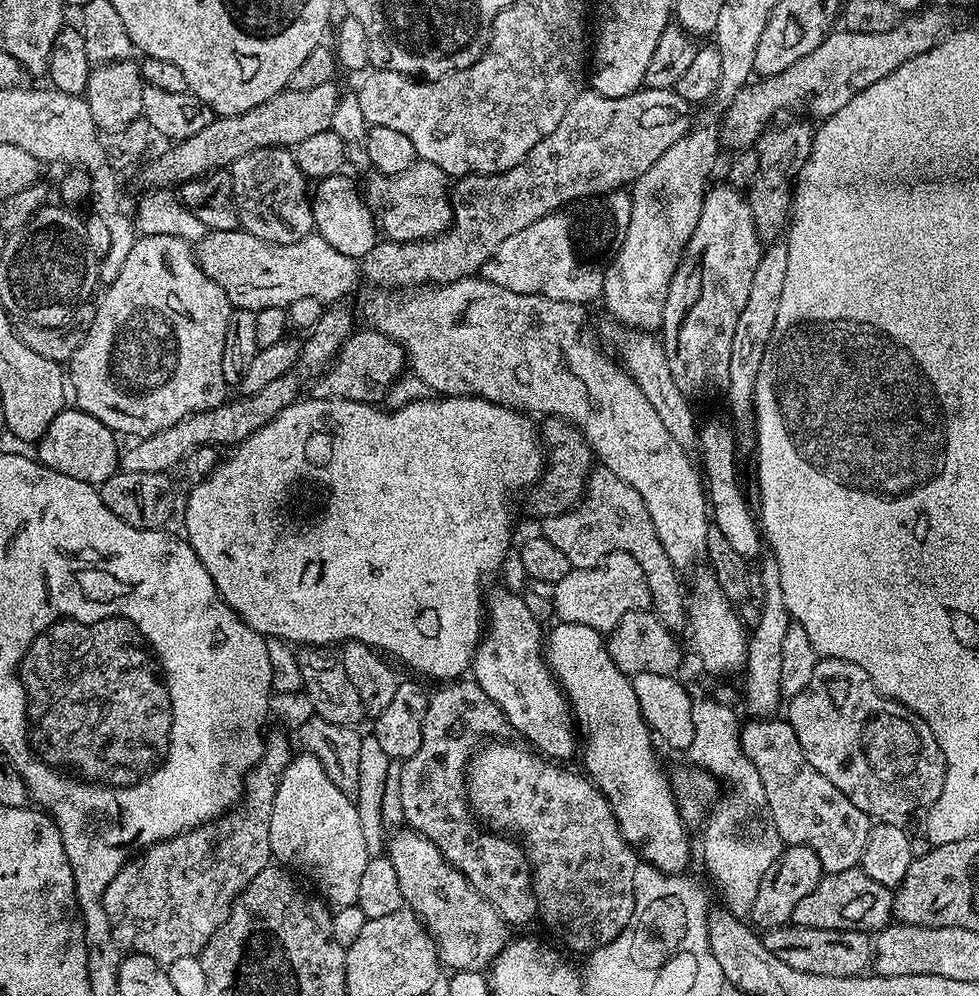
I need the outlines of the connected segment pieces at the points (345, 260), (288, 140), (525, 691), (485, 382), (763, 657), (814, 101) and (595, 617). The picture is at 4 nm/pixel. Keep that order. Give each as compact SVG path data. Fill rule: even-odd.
M209 230L203 240L199 241L194 248L196 260L200 263L200 269L208 275L214 282L218 282L218 286L222 286L222 290L226 294L226 298L232 304L233 308L251 308L259 310L261 308L282 308L287 309L289 304L297 302L298 298L314 298L321 302L340 302L343 296L348 296L356 288L356 283L361 283L362 273L358 267L357 261L346 254L338 254L338 250L334 250L334 246L330 246L330 242L326 242L319 234L313 234L302 238L293 244L271 244L262 238L258 238L254 234L243 230L222 230L214 232Z
M335 83L326 86L314 86L314 90L294 90L274 94L274 98L266 98L262 106L254 106L254 110L246 110L241 116L216 116L206 126L206 130L194 134L194 138L173 143L169 152L152 160L140 172L140 180L152 190L168 190L173 186L181 186L190 180L206 177L220 169L227 169L238 158L246 158L246 154L254 154L254 150L263 148L286 148L306 142L306 138L314 138L314 134L322 134L322 130L332 127L334 110L342 95Z
M497 586L486 596L486 627L472 656L471 679L500 707L507 727L521 732L539 755L568 762L578 752L578 732L567 696L556 683L545 656L546 636L524 596Z
M468 276L465 280L455 280L449 284L425 284L415 288L405 288L400 291L392 290L376 290L373 296L369 298L368 305L365 306L364 312L368 315L368 320L373 329L382 334L386 334L394 342L398 342L404 347L404 355L406 364L409 369L420 375L420 380L428 388L433 388L433 393L440 396L477 396L483 400L489 400L495 404L505 404L508 408L523 410L528 414L543 414L544 416L560 416L564 420L569 420L575 428L579 428L588 440L588 444L593 450L595 459L601 465L622 478L622 482L626 482L630 486L634 486L634 490L638 490L638 494L642 494L642 500L646 502L646 510L650 510L650 520L654 522L654 530L658 530L658 538L662 542L662 546L666 550L666 554L670 558L670 562L678 570L685 570L696 559L705 555L707 546L707 530L710 527L710 505L709 498L706 495L706 484L702 479L702 472L692 460L687 456L686 448L679 445L678 442L670 436L668 429L662 426L662 421L658 418L657 411L650 404L650 399L638 386L638 382L634 377L613 357L607 356L590 337L584 333L584 323L587 322L588 316L585 305L571 304L570 302L562 302L561 300L551 300L545 296L527 296L526 294L514 294L514 290L506 290L497 284L491 284L489 280L477 278L476 276Z
M771 554L765 555L759 561L758 573L765 586L765 598L760 604L762 622L750 630L748 638L748 659L743 669L744 700L748 703L751 715L756 718L768 718L779 704L782 704L780 683L782 682L782 650L786 642L786 630L790 617L786 610L786 602L782 598L782 580L778 570L778 562Z
M940 10L908 14L894 26L894 30L882 34L862 34L847 30L829 32L814 51L806 54L806 58L798 58L794 66L785 72L749 83L736 95L736 99L727 105L725 111L728 113L724 116L724 128L722 124L723 139L727 143L729 140L733 145L728 144L736 150L753 147L756 139L768 131L777 119L775 116L784 111L792 112L788 114L807 114L816 122L829 120L838 114L838 110L842 110L842 106L846 106L846 102L850 102L850 98L862 94L862 90L886 78L886 74L902 66L902 62L918 54L926 54L926 50L935 46L946 32L944 16L945 13Z
M611 552L602 562L589 568L573 568L553 590L551 607L556 607L555 619L561 624L590 626L595 632L607 634L626 614L645 611L652 595L642 566L629 552Z

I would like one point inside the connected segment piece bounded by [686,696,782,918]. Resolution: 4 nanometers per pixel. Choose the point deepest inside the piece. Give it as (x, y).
(737, 850)

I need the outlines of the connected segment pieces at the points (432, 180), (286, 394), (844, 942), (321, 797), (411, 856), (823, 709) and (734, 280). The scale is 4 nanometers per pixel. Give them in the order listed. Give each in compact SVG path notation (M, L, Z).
M417 158L410 166L406 166L406 170L402 170L402 174L390 174L389 176L372 174L368 185L363 185L362 195L369 210L372 211L373 218L376 219L379 231L387 239L398 242L429 240L431 236L440 236L452 225L450 177L438 166L434 166L434 162L426 162Z
M295 375L279 376L270 386L258 390L249 396L241 395L240 400L219 404L217 408L202 410L182 418L174 426L162 430L153 436L137 439L129 448L125 447L120 453L120 468L125 472L137 472L138 474L154 474L162 472L171 473L175 464L180 464L184 459L191 457L203 444L215 444L217 446L235 446L242 443L250 434L262 430L277 416L286 406L295 404L298 399L296 393Z
M787 923L783 928L770 928L763 933L766 950L774 954L788 968L806 974L818 974L829 980L847 980L869 971L872 963L873 937L867 932L854 930L814 930Z
M307 752L293 755L280 775L266 827L269 851L279 865L308 876L335 907L357 903L362 874L370 859L362 824L355 801L332 783L317 756Z
M411 830L393 832L396 833L393 836L391 833L386 844L386 857L398 874L403 903L424 921L424 927L432 933L441 965L453 973L484 972L510 943L510 925L494 906L490 906L490 902L486 902L486 898L478 894L478 890L474 890L474 886L470 886L459 870L446 862L434 842Z
M838 658L817 659L814 674L810 674L810 682L806 682L804 689L797 696L791 697L787 704L788 725L794 730L794 734L798 734L798 742L802 746L810 766L814 766L814 770L818 770L818 774L822 774L822 778L826 778L826 782L830 782L835 788L842 790L842 794L846 794L846 798L850 798L850 802L854 802L854 806L858 806L858 810L865 812L868 817L900 818L896 816L908 816L911 812L918 811L919 808L920 811L927 809L928 805L933 804L938 798L938 794L942 794L944 759L930 726L920 715L912 712L904 704L899 704L897 700L892 700L889 696L880 693L874 686L874 682L870 682L870 678L866 674L866 670L862 670L862 666L854 666L854 662L846 662Z
M727 182L709 187L694 234L690 234L690 242L686 242L684 247L684 257L674 270L662 321L662 343L670 373L678 389L689 398L712 396L719 388L721 391L728 387L734 330L746 306L746 297L750 295L750 281L754 279L754 270L758 270L761 251L762 241L754 226L754 214L751 213L745 193Z

